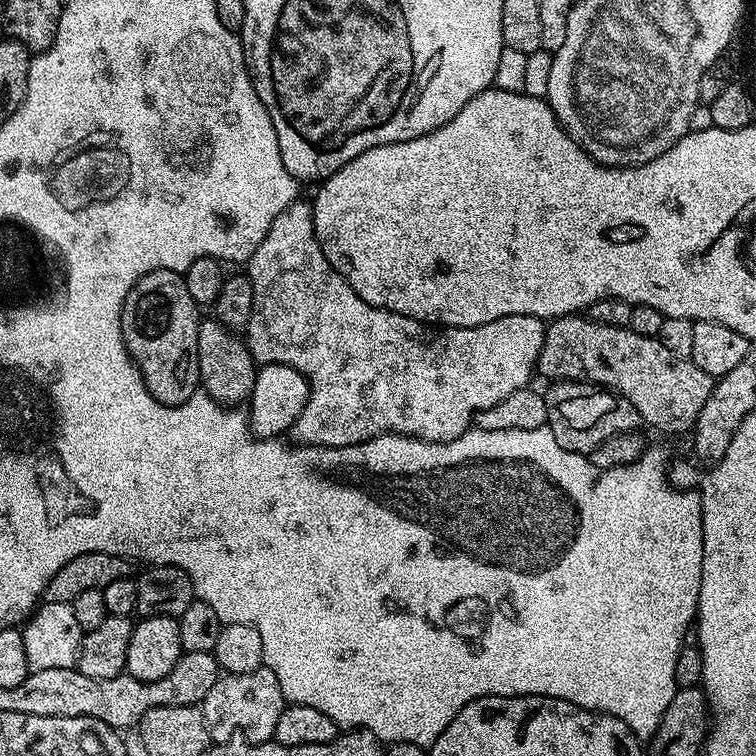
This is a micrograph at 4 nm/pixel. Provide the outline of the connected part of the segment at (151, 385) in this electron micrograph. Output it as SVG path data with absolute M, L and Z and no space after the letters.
M159 268L141 276L140 281L130 290L124 300L124 309L120 315L120 329L124 345L128 348L128 355L132 363L142 374L148 387L148 393L163 404L181 404L189 400L200 384L198 370L198 326L202 319L198 314L198 306L194 298L190 298L190 290L186 290L186 282L179 272L171 272Z

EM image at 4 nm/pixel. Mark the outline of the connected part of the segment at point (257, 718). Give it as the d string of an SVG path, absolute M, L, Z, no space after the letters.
M261 666L250 674L222 674L218 682L206 694L203 704L199 705L206 718L206 730L212 744L225 744L228 740L243 737L250 744L266 744L274 737L274 726L278 726L278 717L286 707L282 694L282 686L278 686L278 678L274 670Z

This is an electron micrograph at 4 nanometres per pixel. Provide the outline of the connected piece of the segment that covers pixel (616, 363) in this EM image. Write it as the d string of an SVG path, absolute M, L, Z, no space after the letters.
M584 314L558 316L547 325L536 372L544 375L548 382L583 380L586 384L599 384L601 388L609 388L616 395L626 398L634 410L638 410L645 425L649 424L660 432L687 433L695 425L702 406L706 406L706 398L710 398L714 383L714 377L706 374L706 370L698 370L691 358L678 358L678 354L670 354L670 350L662 346L659 338L634 334L634 330L627 327L602 326L602 322L589 320Z

